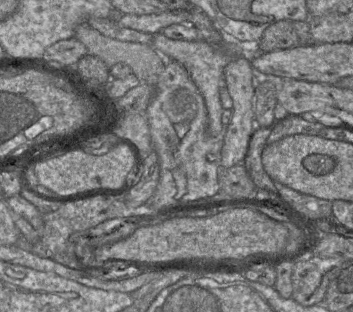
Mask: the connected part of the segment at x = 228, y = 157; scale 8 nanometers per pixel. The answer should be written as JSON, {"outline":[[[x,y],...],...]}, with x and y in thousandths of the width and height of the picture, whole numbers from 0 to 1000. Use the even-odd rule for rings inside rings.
{"outline":[[[671,183],[643,205],[635,221],[635,269],[657,317],[660,372],[649,397],[640,404],[640,426],[632,439],[623,532],[629,538],[649,538],[688,522],[711,436],[725,410],[720,362],[717,215],[711,199],[691,183]]]}

